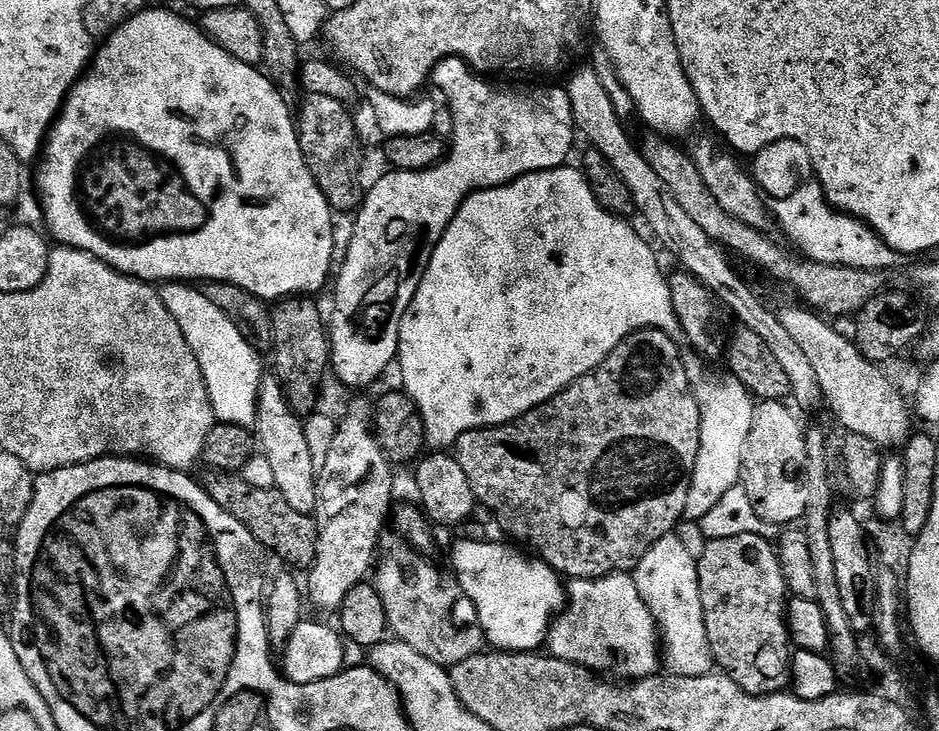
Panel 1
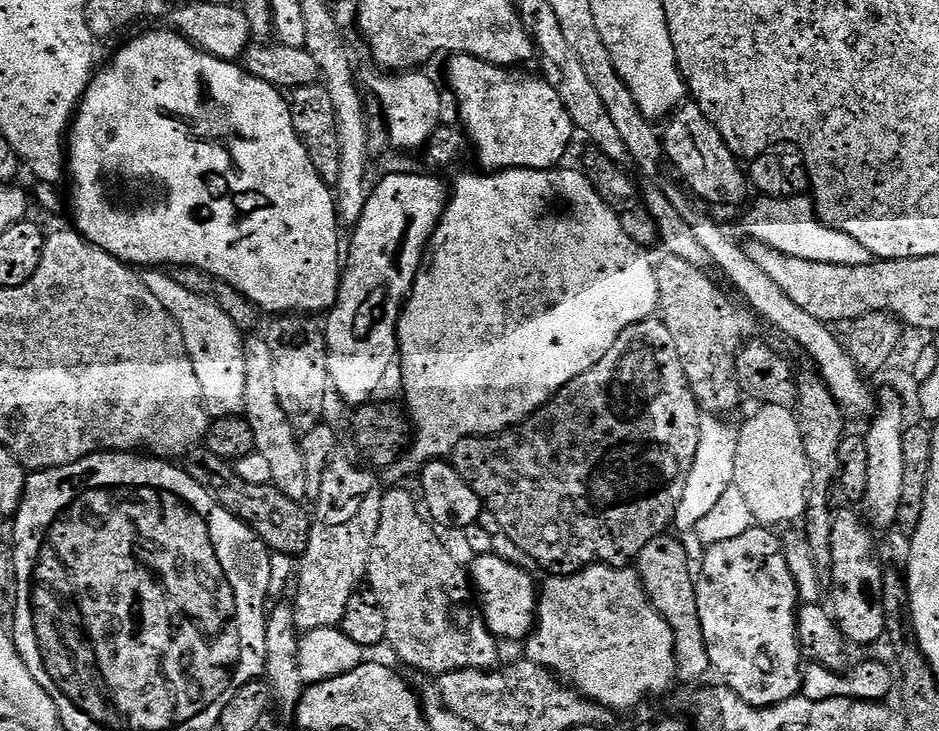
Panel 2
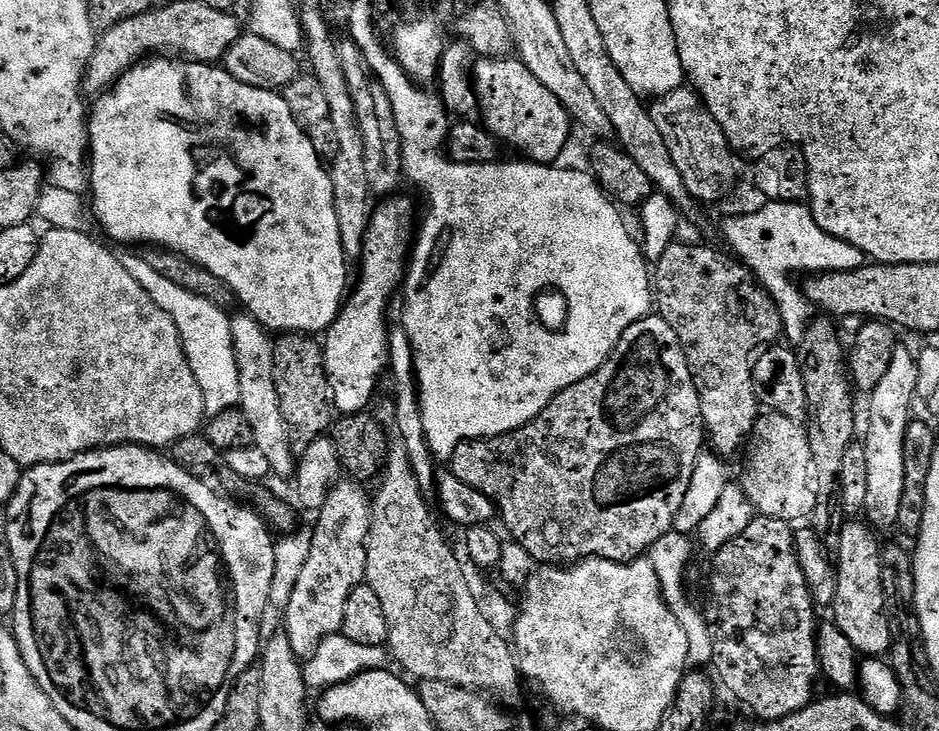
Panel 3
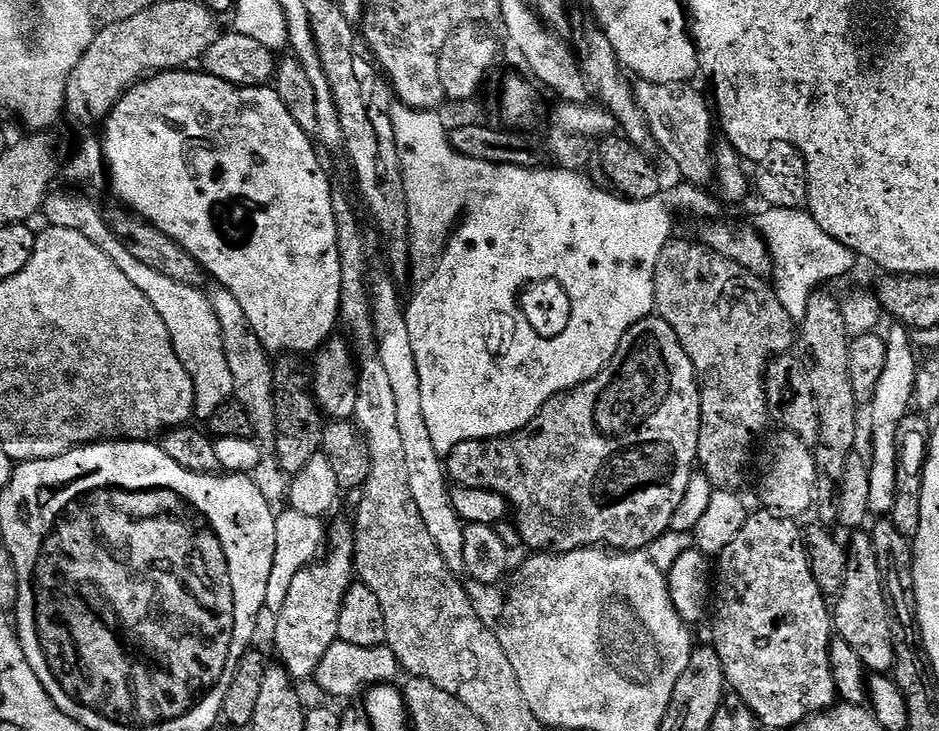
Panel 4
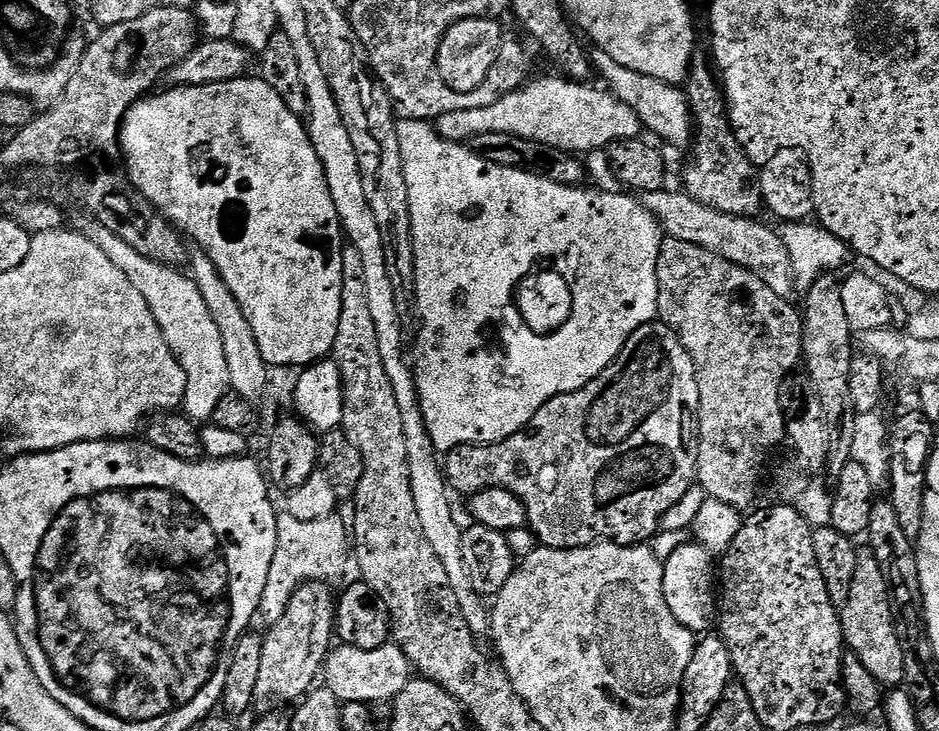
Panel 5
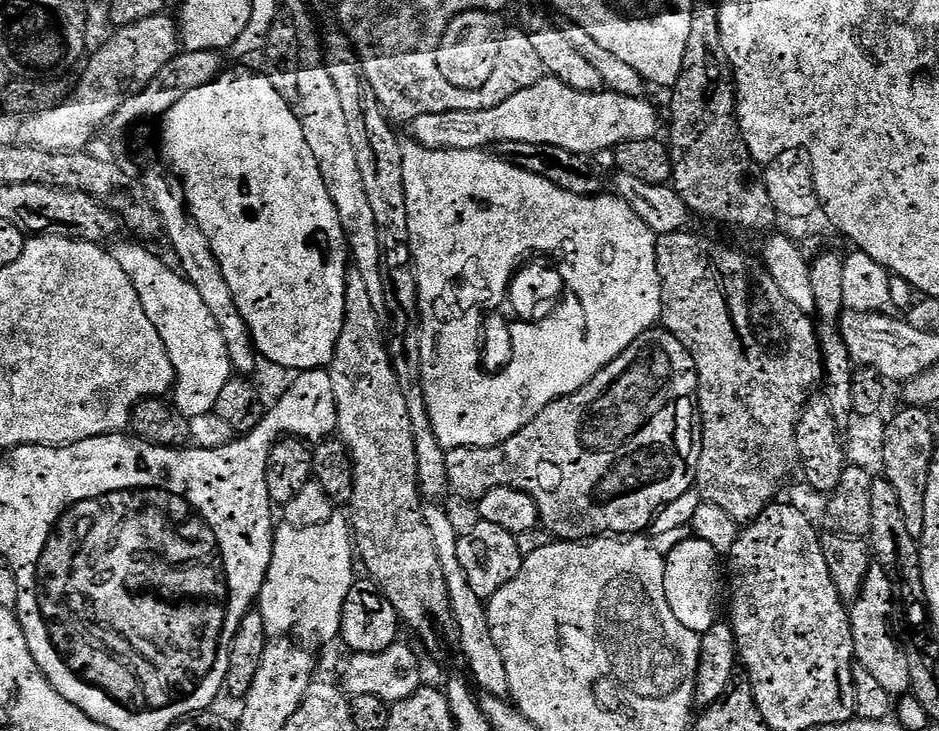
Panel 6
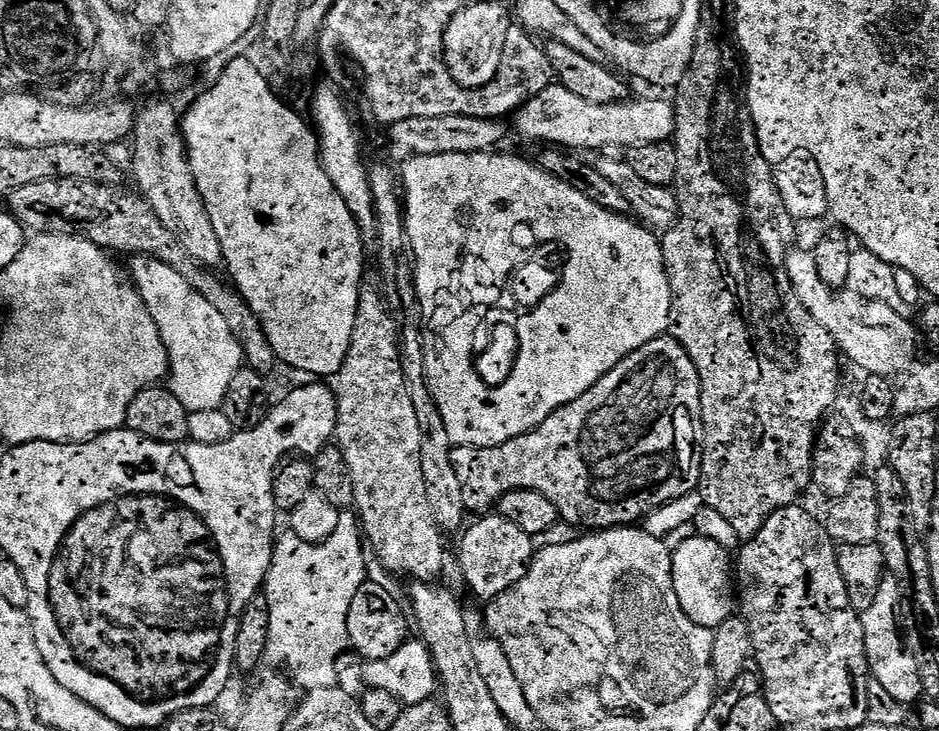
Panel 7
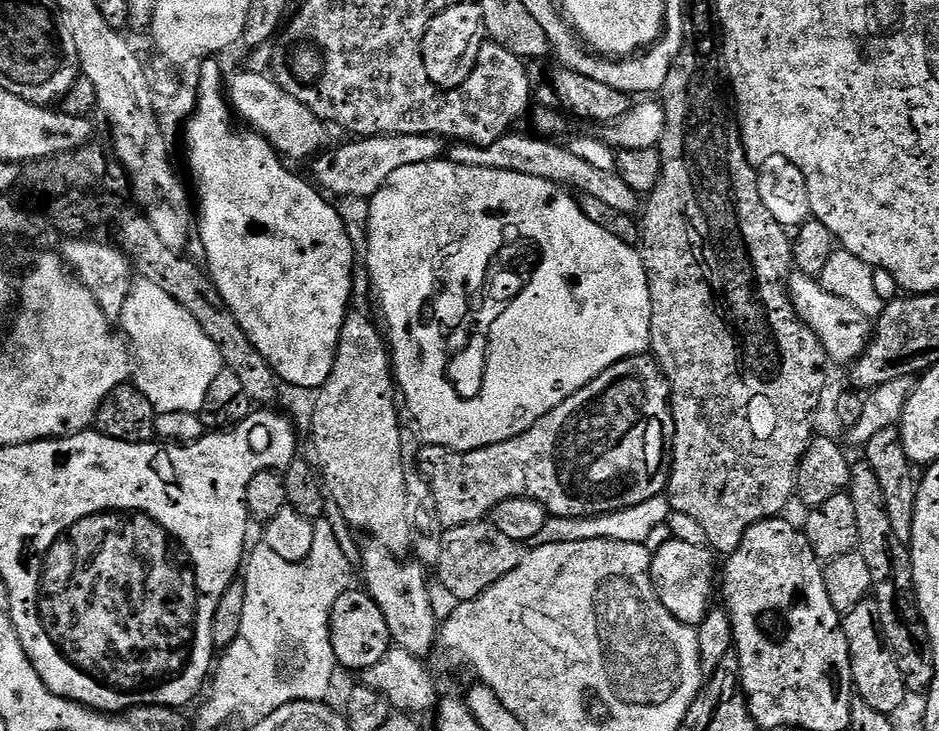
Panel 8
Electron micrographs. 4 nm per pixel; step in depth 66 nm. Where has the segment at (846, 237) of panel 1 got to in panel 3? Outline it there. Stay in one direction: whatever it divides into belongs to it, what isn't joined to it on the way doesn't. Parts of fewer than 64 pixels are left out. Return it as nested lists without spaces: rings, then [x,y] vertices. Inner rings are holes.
[[[774,200],[764,202],[761,208],[756,208],[753,212],[732,216],[724,224],[724,240],[729,244],[727,247],[734,253],[735,259],[739,260],[756,277],[760,287],[776,303],[784,327],[788,330],[791,328],[803,329],[810,320],[810,315],[808,316],[808,312],[810,313],[809,302],[803,294],[801,285],[792,281],[792,275],[795,272],[804,272],[803,274],[852,272],[856,268],[863,268],[866,263],[866,257],[862,250],[850,246],[850,242],[844,242],[842,238],[834,238],[834,234],[826,234],[826,230],[822,230],[822,226],[818,226],[818,222],[814,222],[811,207],[804,202],[784,204],[780,200]]]

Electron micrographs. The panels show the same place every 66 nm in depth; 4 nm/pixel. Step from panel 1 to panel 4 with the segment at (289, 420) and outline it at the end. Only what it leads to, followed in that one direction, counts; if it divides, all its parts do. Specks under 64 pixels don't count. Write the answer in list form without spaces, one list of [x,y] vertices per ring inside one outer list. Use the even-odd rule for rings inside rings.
[[[213,283],[206,295],[214,310],[214,318],[218,318],[218,326],[222,334],[222,346],[226,354],[226,366],[230,366],[230,378],[234,378],[232,395],[250,414],[252,436],[261,445],[272,446],[276,442],[276,382],[274,379],[274,360],[262,346],[258,334],[250,326],[250,318],[246,318],[246,310],[226,290],[226,286]]]

